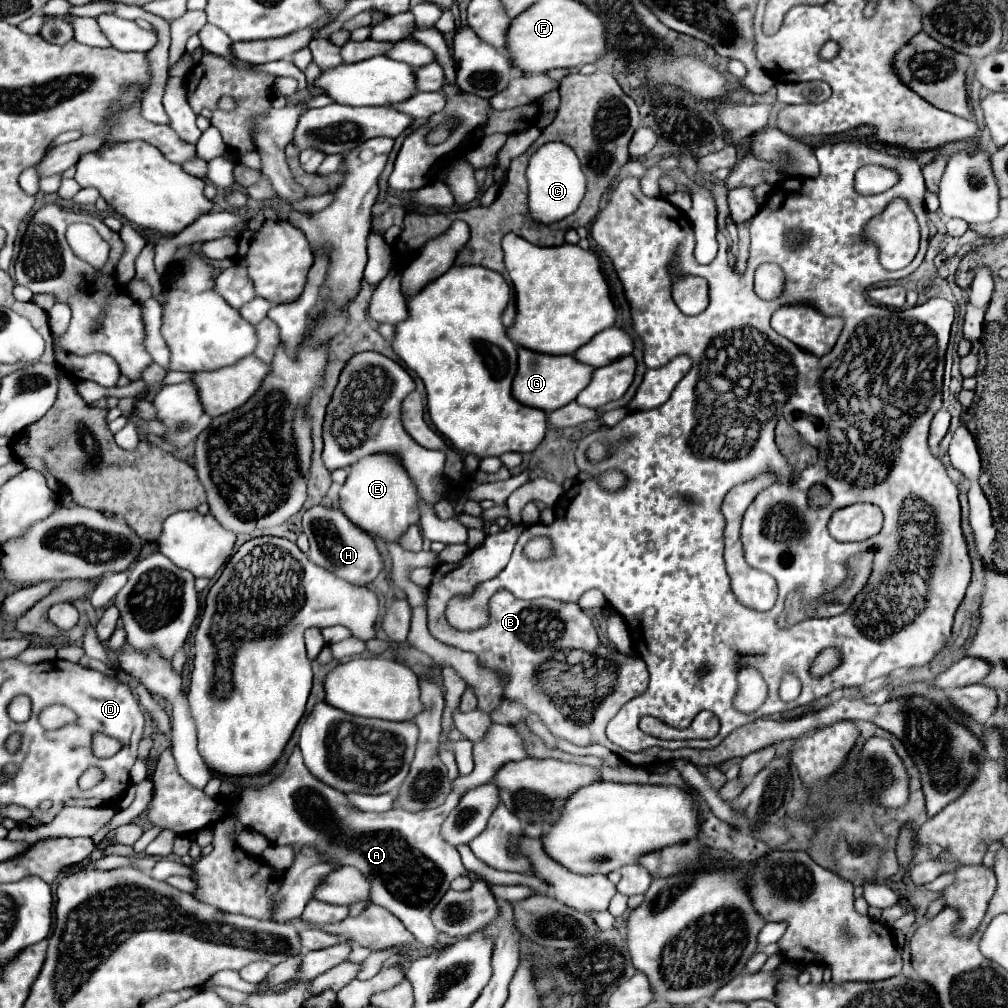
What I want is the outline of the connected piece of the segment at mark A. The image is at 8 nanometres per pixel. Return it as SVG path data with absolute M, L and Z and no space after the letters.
M492 724L488 728L488 732L484 734L482 740L474 742L472 748L472 756L474 756L474 772L470 776L460 776L454 780L454 790L448 796L448 800L440 806L440 808L432 808L428 812L404 812L400 808L392 808L384 814L374 814L374 812L362 812L356 806L350 804L348 796L328 788L326 784L322 784L320 780L316 780L308 768L302 762L300 750L296 748L288 760L288 766L284 770L284 774L272 782L270 786L264 786L260 790L244 790L242 798L240 798L240 808L238 808L238 820L246 826L246 828L254 828L254 832L270 838L272 844L276 846L292 846L294 852L298 854L304 846L312 846L318 854L328 856L328 862L332 866L354 866L358 868L370 882L370 898L374 904L388 908L394 916L398 916L400 922L404 922L404 926L414 934L414 938L428 948L436 948L438 944L438 932L430 922L430 912L432 908L440 902L440 898L446 894L448 884L458 878L458 876L466 876L472 882L480 880L480 876L476 872L470 872L462 866L460 862L460 854L456 848L452 848L450 844L446 844L440 836L440 826L442 820L456 808L460 796L464 790L476 788L484 782L492 782L496 770L510 762L510 760L524 760L528 758L528 750L526 750L526 740L520 736L520 732L512 726L504 726L504 724Z

